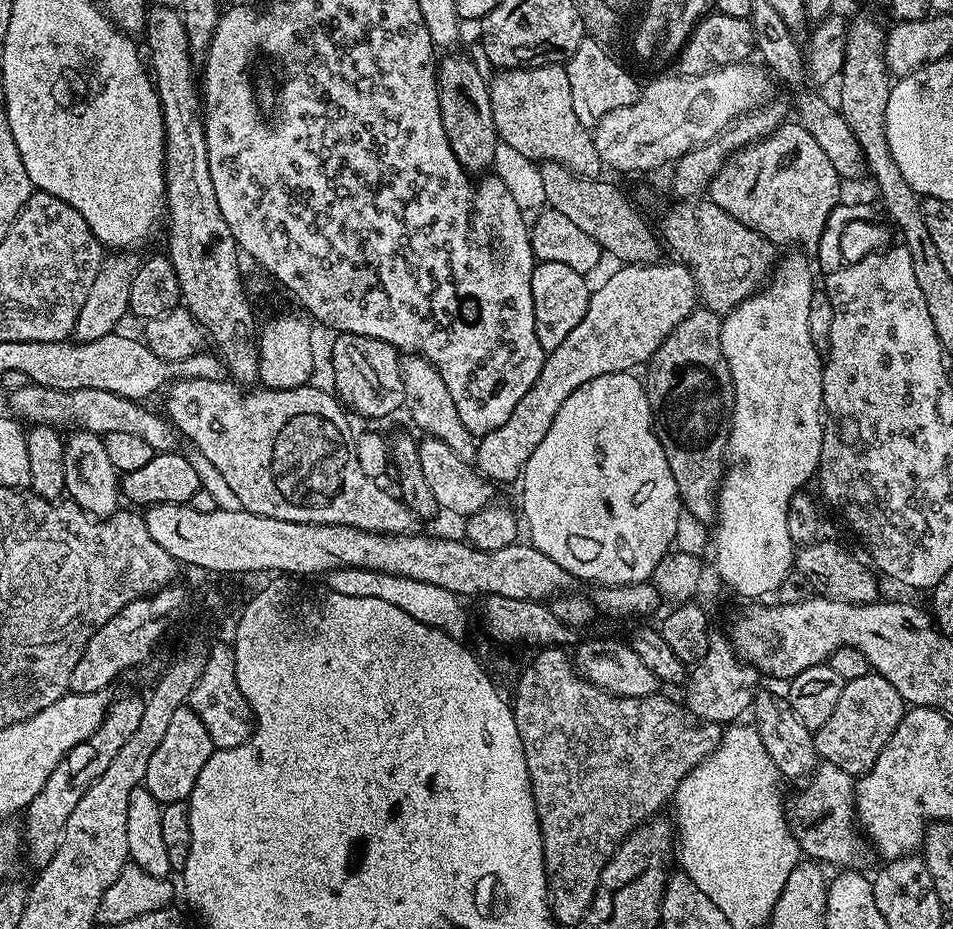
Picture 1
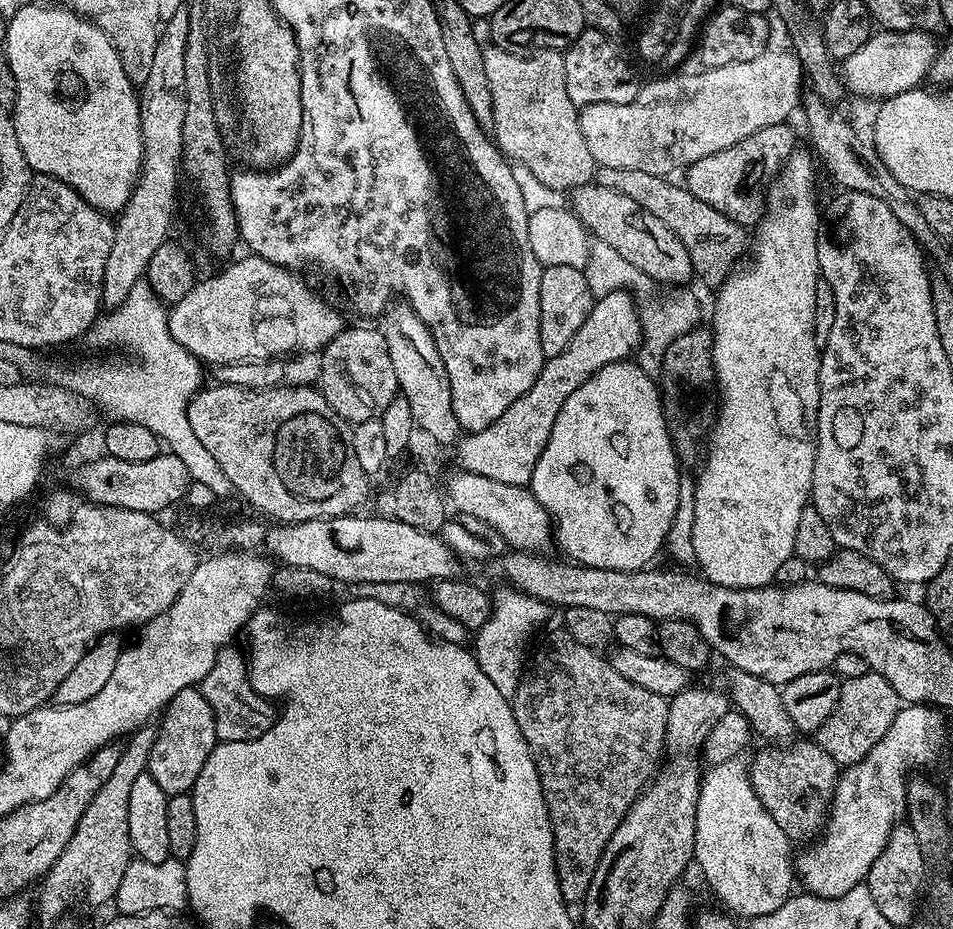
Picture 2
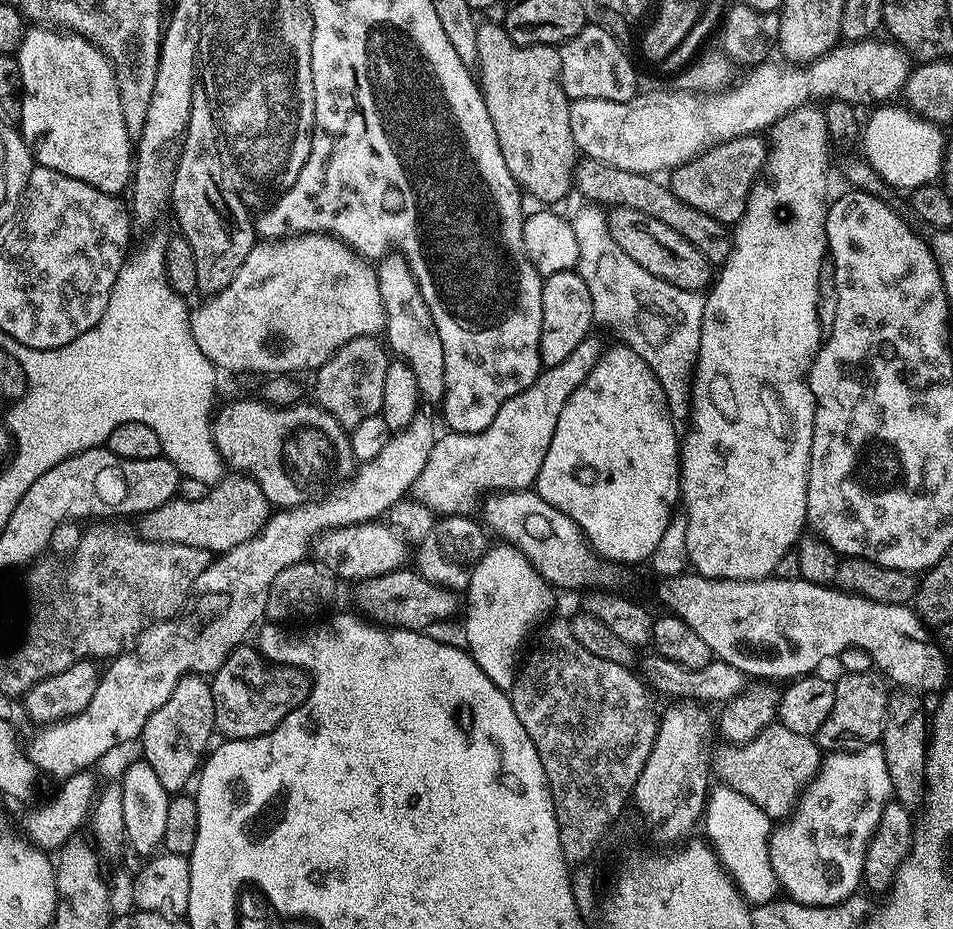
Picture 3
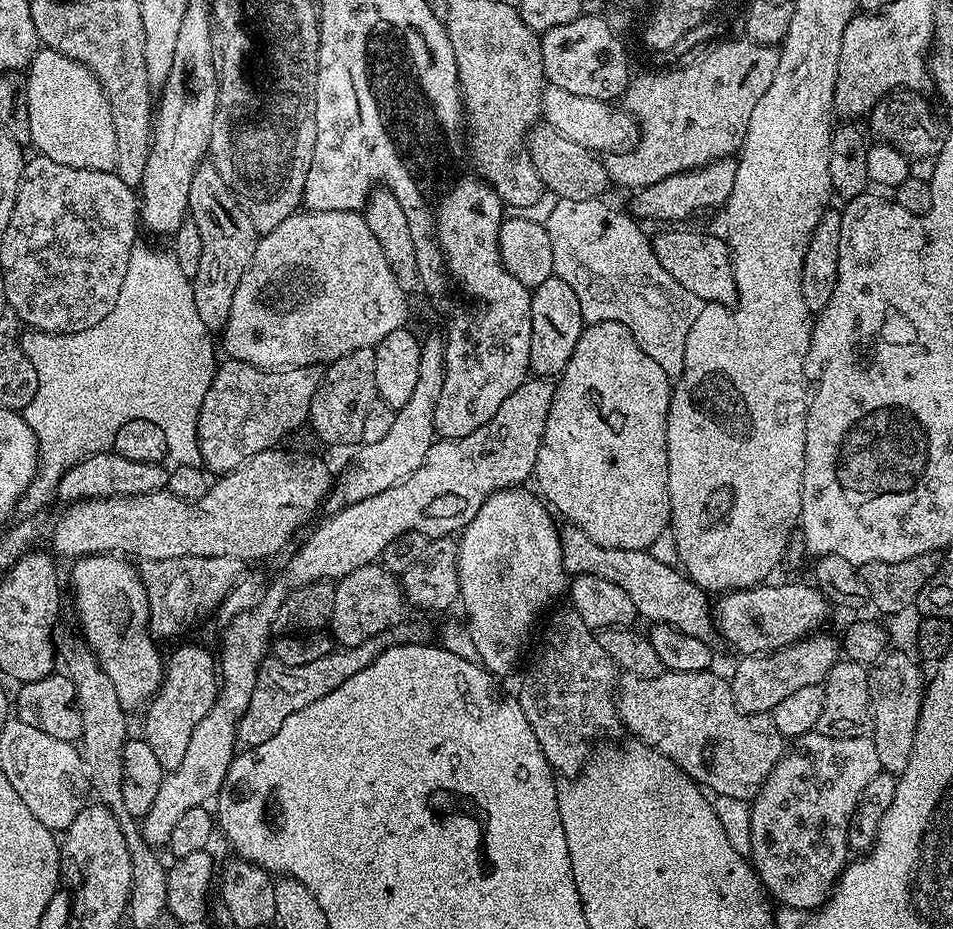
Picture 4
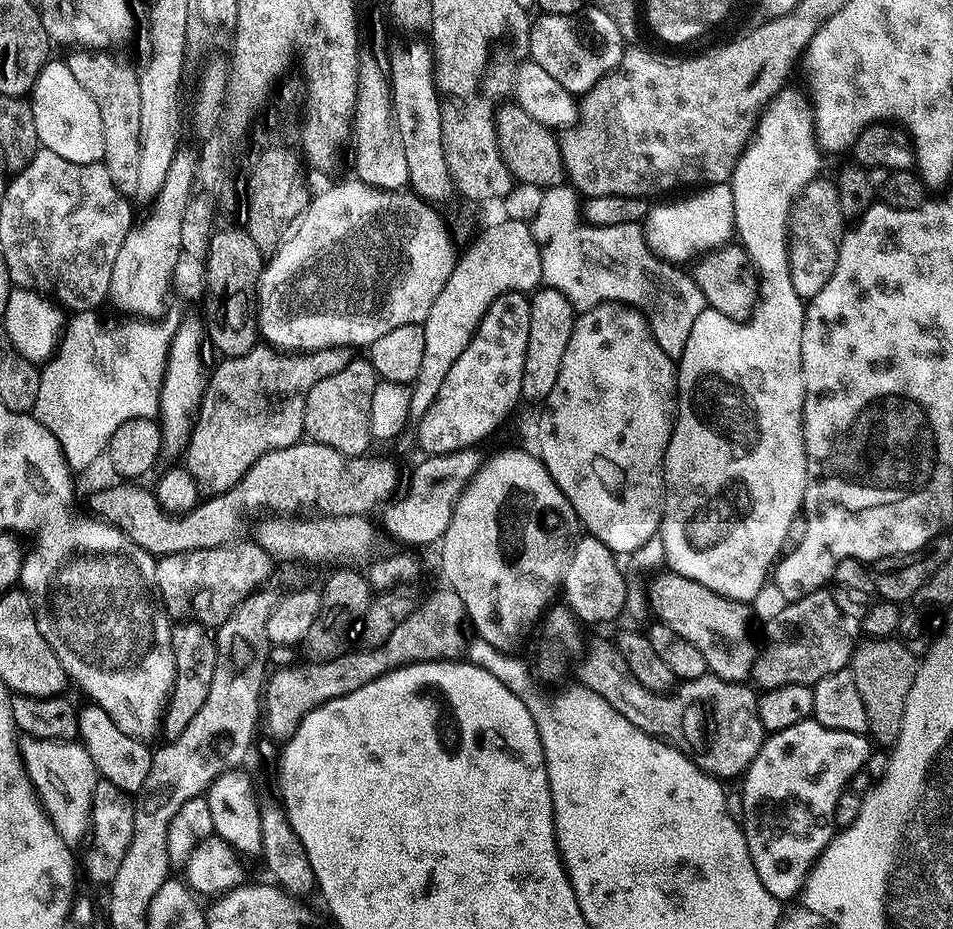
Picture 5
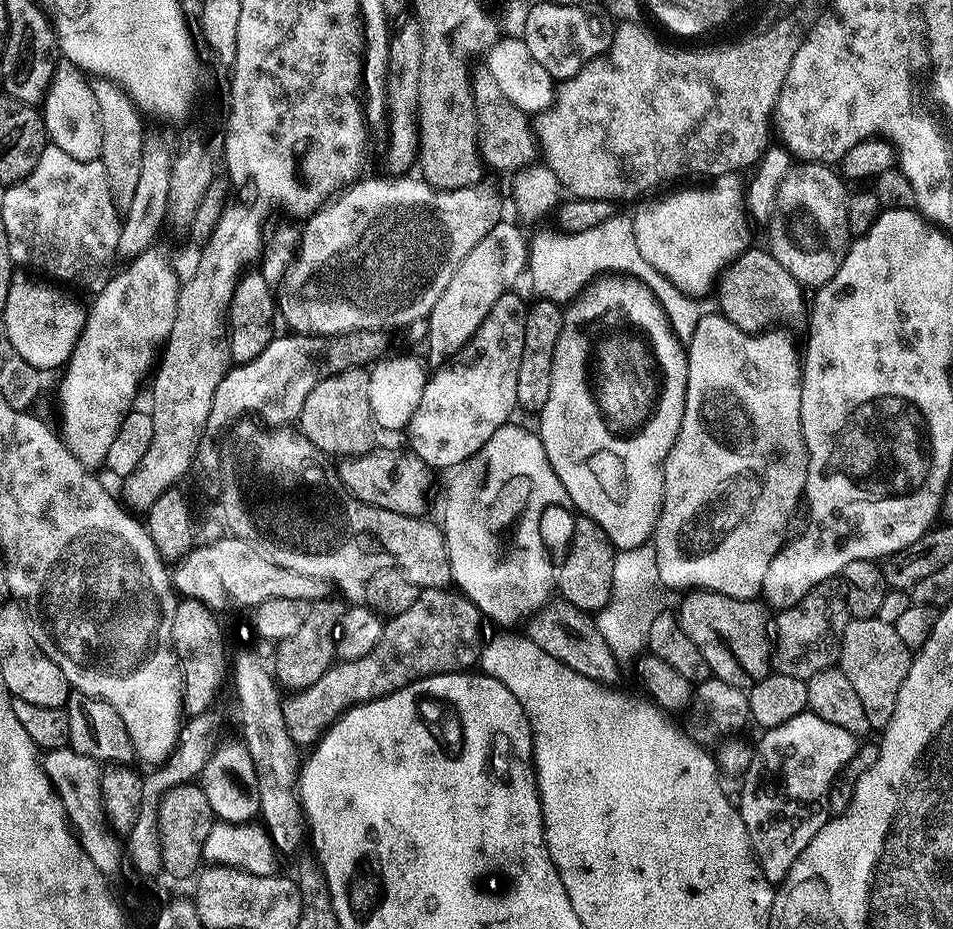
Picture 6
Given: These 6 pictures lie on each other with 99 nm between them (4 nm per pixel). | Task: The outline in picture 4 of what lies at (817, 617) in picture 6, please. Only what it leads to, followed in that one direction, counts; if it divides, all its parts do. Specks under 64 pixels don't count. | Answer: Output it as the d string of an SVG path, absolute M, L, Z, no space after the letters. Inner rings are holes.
M813 634L794 642L777 652L763 656L740 656L736 669L730 675L734 702L743 712L762 712L771 714L778 702L783 702L790 694L803 690L806 686L823 684L830 670L841 659L841 641L832 636Z

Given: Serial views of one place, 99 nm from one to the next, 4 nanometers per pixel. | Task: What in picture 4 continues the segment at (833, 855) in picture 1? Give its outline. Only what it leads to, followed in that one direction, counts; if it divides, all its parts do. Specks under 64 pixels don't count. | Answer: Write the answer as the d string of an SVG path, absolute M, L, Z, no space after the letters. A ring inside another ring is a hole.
M665 670L658 678L638 678L637 676L621 675L618 680L616 690L616 714L620 718L620 723L626 729L629 728L633 732L635 739L639 743L645 744L647 748L653 748L655 752L661 752L666 759L672 761L680 767L684 773L695 780L701 788L716 796L725 796L726 798L738 798L739 800L747 800L749 802L755 800L760 792L760 788L766 782L766 778L774 770L774 766L784 757L786 751L786 737L778 730L778 726L774 726L771 715L762 712L746 713L740 709L734 702L734 694L732 693L732 685L727 679L724 680L720 676L715 676L715 671L695 672L694 674L682 674L681 672L670 672Z

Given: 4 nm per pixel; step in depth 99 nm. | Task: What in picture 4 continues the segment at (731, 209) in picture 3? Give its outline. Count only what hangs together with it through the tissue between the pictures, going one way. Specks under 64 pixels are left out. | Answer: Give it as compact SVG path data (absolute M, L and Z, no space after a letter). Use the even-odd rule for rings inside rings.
M732 158L716 160L713 164L696 168L692 172L679 172L662 182L654 182L654 186L635 189L631 193L631 215L640 222L645 222L644 220L684 220L687 216L694 215L695 212L706 211L707 208L723 209L734 190L736 166L737 161Z

